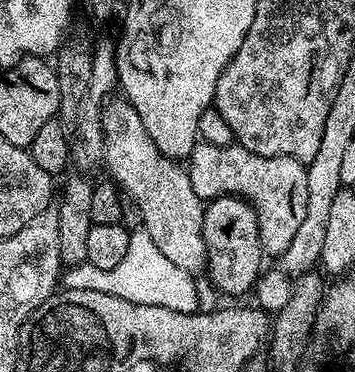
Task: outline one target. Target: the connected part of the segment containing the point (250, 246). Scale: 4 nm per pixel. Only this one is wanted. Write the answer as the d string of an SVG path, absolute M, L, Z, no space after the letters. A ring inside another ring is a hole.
M214 197L204 206L202 239L206 245L208 264L206 274L212 285L228 297L240 297L253 292L257 278L261 276L260 232L256 208L243 197Z

